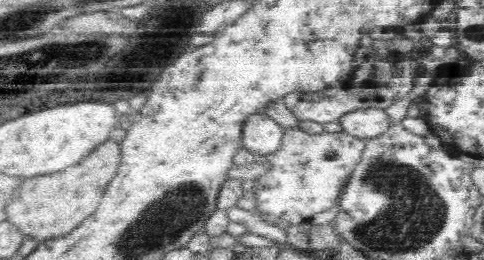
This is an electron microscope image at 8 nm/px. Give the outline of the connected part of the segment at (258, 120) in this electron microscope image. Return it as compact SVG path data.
M255 114L243 128L243 148L260 159L266 159L282 150L284 135L285 129L271 117Z

